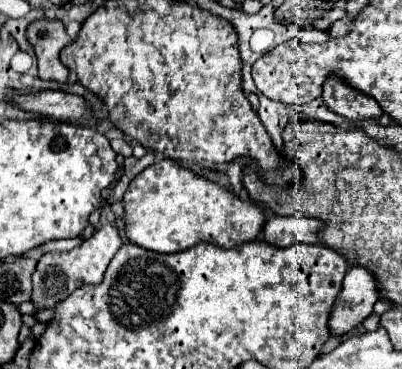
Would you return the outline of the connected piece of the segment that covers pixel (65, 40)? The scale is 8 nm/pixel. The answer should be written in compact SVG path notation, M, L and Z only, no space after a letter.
M34 20L28 30L26 38L36 52L38 58L38 74L42 80L68 80L68 68L60 62L60 50L72 42L66 34L66 26L60 20Z

